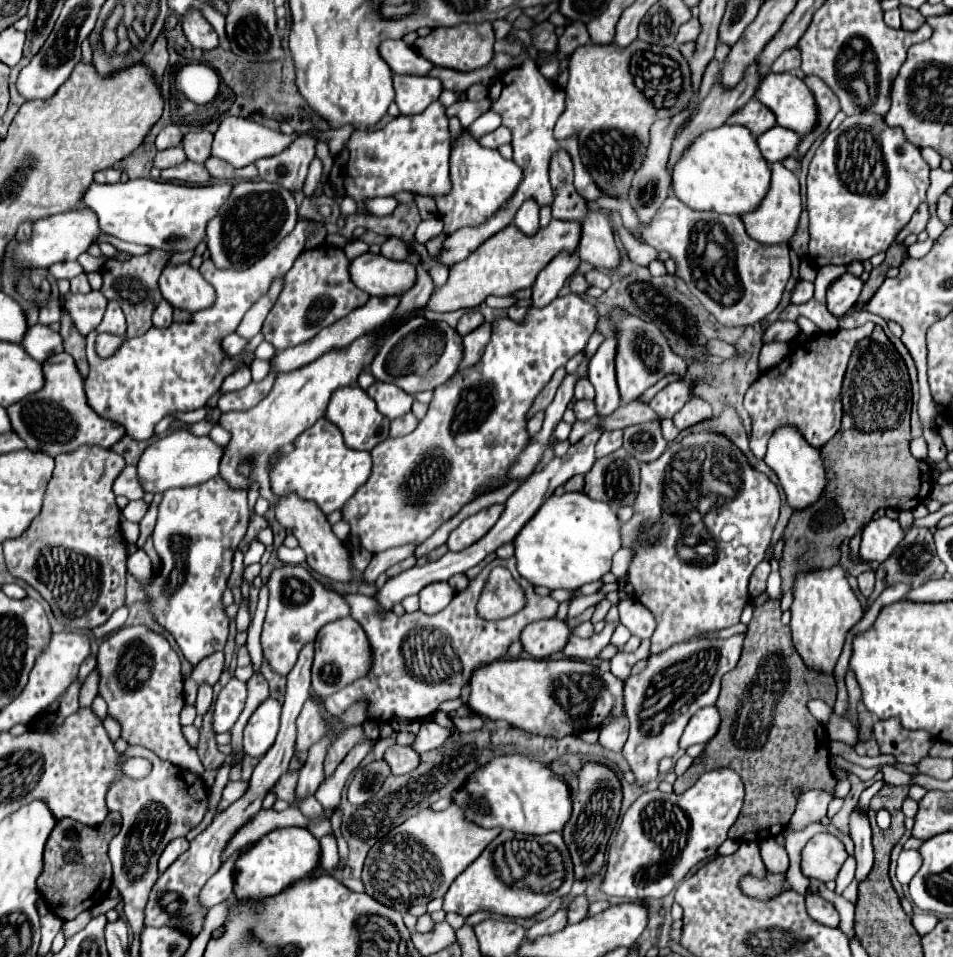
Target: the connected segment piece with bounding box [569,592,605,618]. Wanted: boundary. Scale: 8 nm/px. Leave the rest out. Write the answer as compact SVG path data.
M597 592L597 594L591 594L591 596L579 594L579 598L575 598L575 600L571 602L571 606L569 606L569 618L579 616L579 614L585 612L589 606L597 606L603 598L605 598L605 592Z

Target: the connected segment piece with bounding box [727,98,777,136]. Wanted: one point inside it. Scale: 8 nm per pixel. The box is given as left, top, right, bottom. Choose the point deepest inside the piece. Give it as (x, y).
(757, 118)

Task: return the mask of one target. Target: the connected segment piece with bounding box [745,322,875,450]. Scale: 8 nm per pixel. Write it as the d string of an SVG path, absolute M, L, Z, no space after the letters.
M867 322L855 330L837 330L831 334L827 334L827 332L815 334L811 340L801 342L795 350L791 350L789 356L781 364L765 370L763 376L759 376L745 394L745 410L749 412L749 416L753 420L753 434L759 434L759 432L773 434L781 426L793 426L793 428L801 430L803 438L817 450L819 450L819 446L829 442L829 438L833 438L833 434L837 434L837 430L841 428L841 384L843 384L845 370L847 370L847 362L855 350L857 342L867 338L873 332L873 328L875 328L875 324Z

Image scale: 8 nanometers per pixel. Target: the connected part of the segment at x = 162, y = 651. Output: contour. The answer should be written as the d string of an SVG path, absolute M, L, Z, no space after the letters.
M125 626L111 636L107 636L97 652L97 674L99 674L99 696L107 702L107 716L121 724L121 738L129 746L143 746L155 752L161 760L169 760L175 766L181 766L193 774L203 774L205 768L197 756L197 752L187 744L181 734L179 712L185 706L183 700L183 676L181 676L181 660L171 650L169 642L155 634L145 626Z

